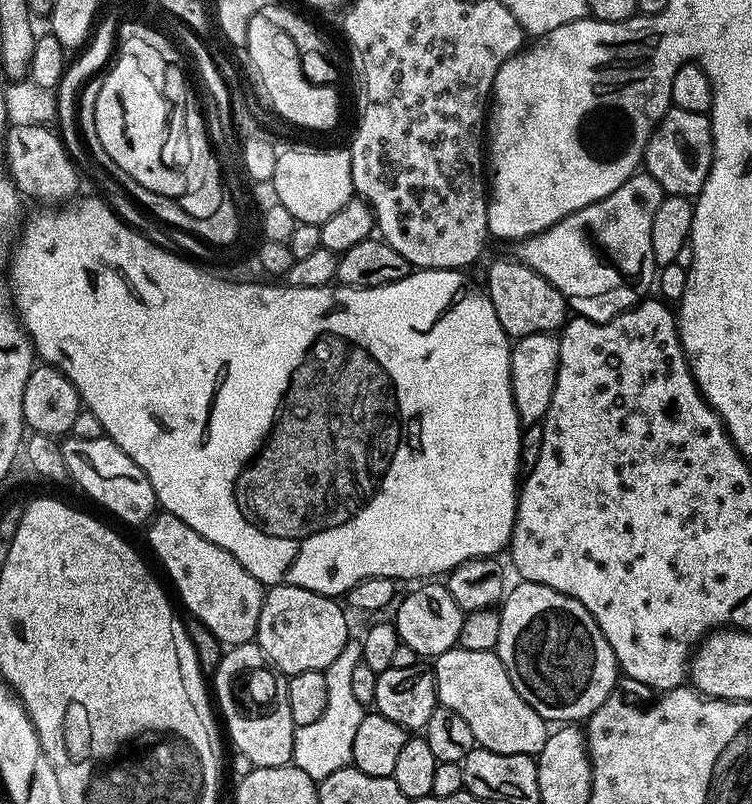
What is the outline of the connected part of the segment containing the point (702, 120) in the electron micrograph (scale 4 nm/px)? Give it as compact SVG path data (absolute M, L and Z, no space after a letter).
M672 106L642 150L642 168L652 175L667 195L695 198L700 195L702 186L706 186L713 154L711 119L705 113Z

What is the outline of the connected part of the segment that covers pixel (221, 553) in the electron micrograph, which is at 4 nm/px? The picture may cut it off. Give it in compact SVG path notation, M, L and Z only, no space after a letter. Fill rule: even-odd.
M160 510L148 521L148 544L164 563L180 600L195 619L202 621L220 643L235 646L255 641L258 618L264 605L265 585L250 574L222 546L202 538L182 518Z

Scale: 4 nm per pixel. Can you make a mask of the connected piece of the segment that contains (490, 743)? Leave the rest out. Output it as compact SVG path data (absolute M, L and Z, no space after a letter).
M454 647L435 657L436 699L439 707L454 710L470 726L479 747L498 754L535 757L546 746L549 721L543 720L514 690L503 659L495 651Z

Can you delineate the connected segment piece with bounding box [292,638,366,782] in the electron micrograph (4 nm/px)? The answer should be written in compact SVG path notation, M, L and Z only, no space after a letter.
M349 638L346 646L342 646L342 654L338 654L338 658L334 658L334 662L330 662L330 666L323 671L326 678L326 711L322 718L318 718L318 722L310 722L310 726L297 728L294 734L292 763L298 766L298 770L306 770L306 774L317 782L334 774L334 770L351 765L354 734L366 714L365 705L360 704L354 695L354 666L362 663L361 654L360 640Z

